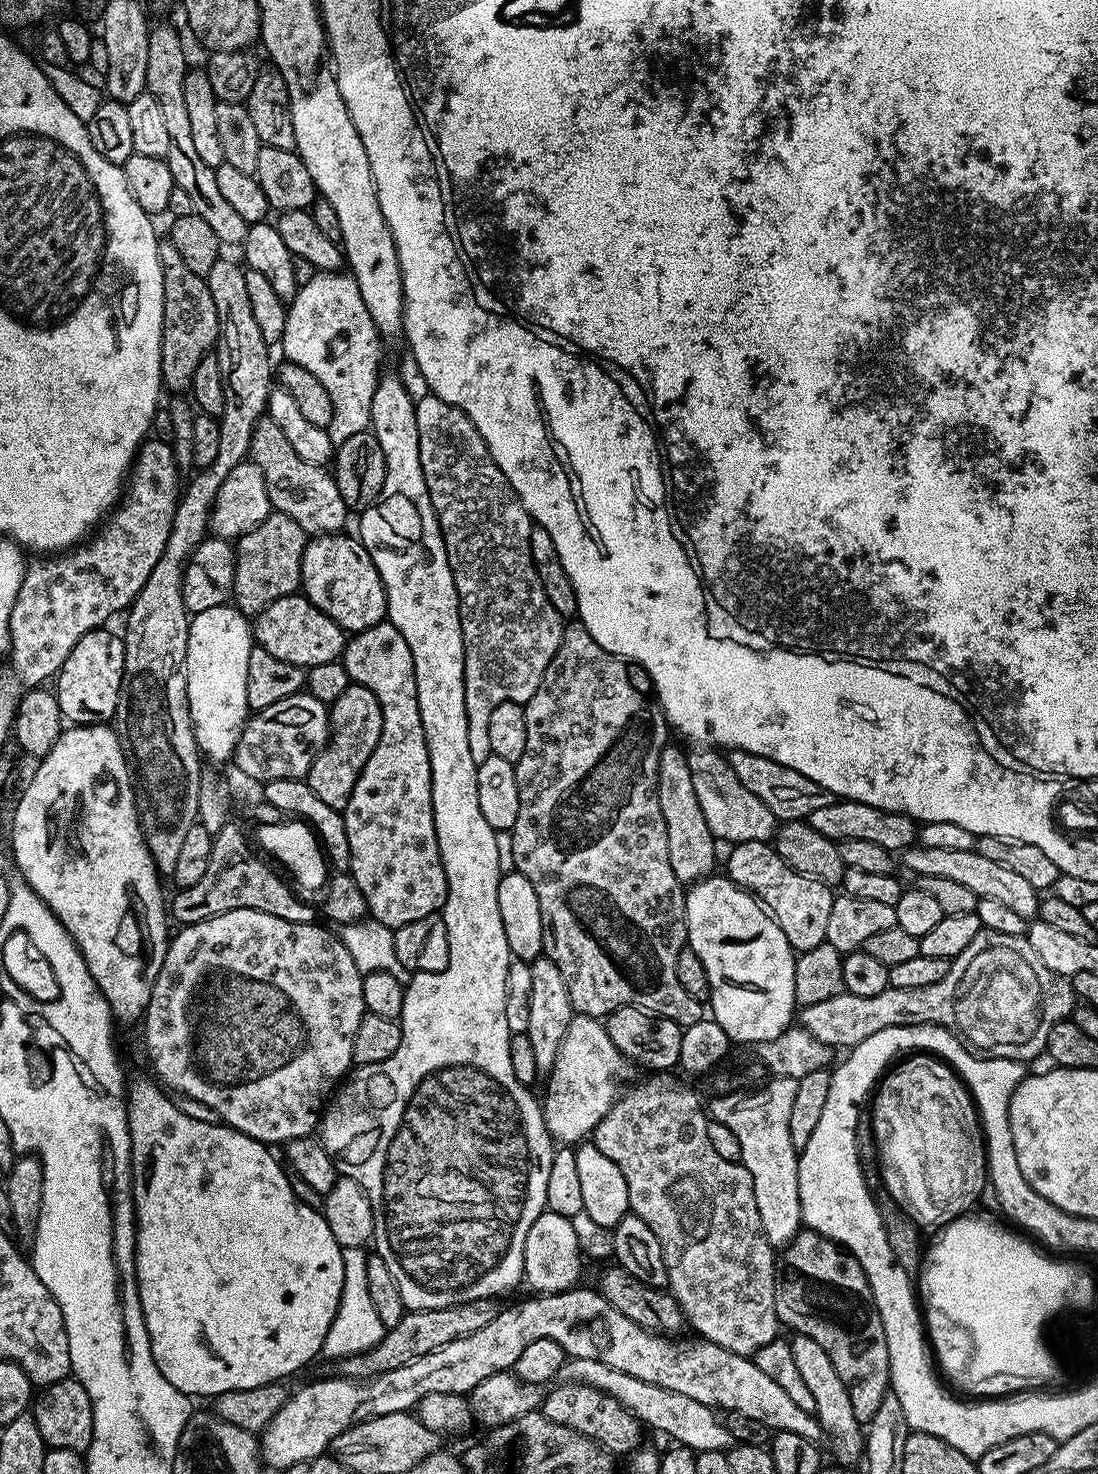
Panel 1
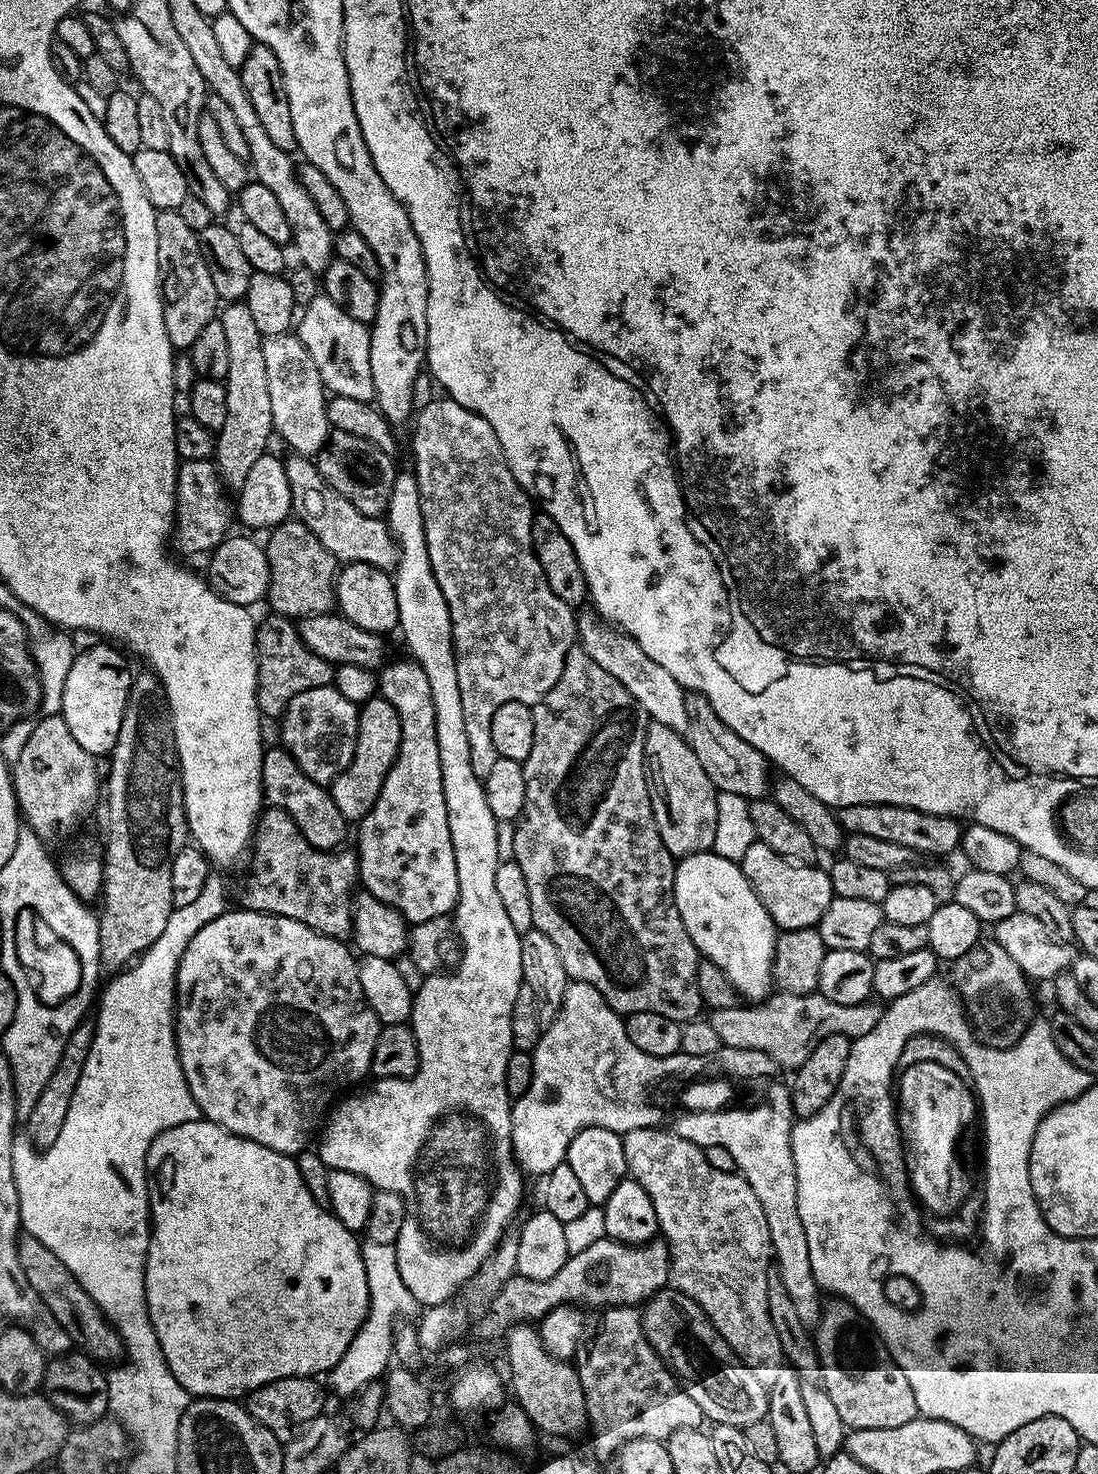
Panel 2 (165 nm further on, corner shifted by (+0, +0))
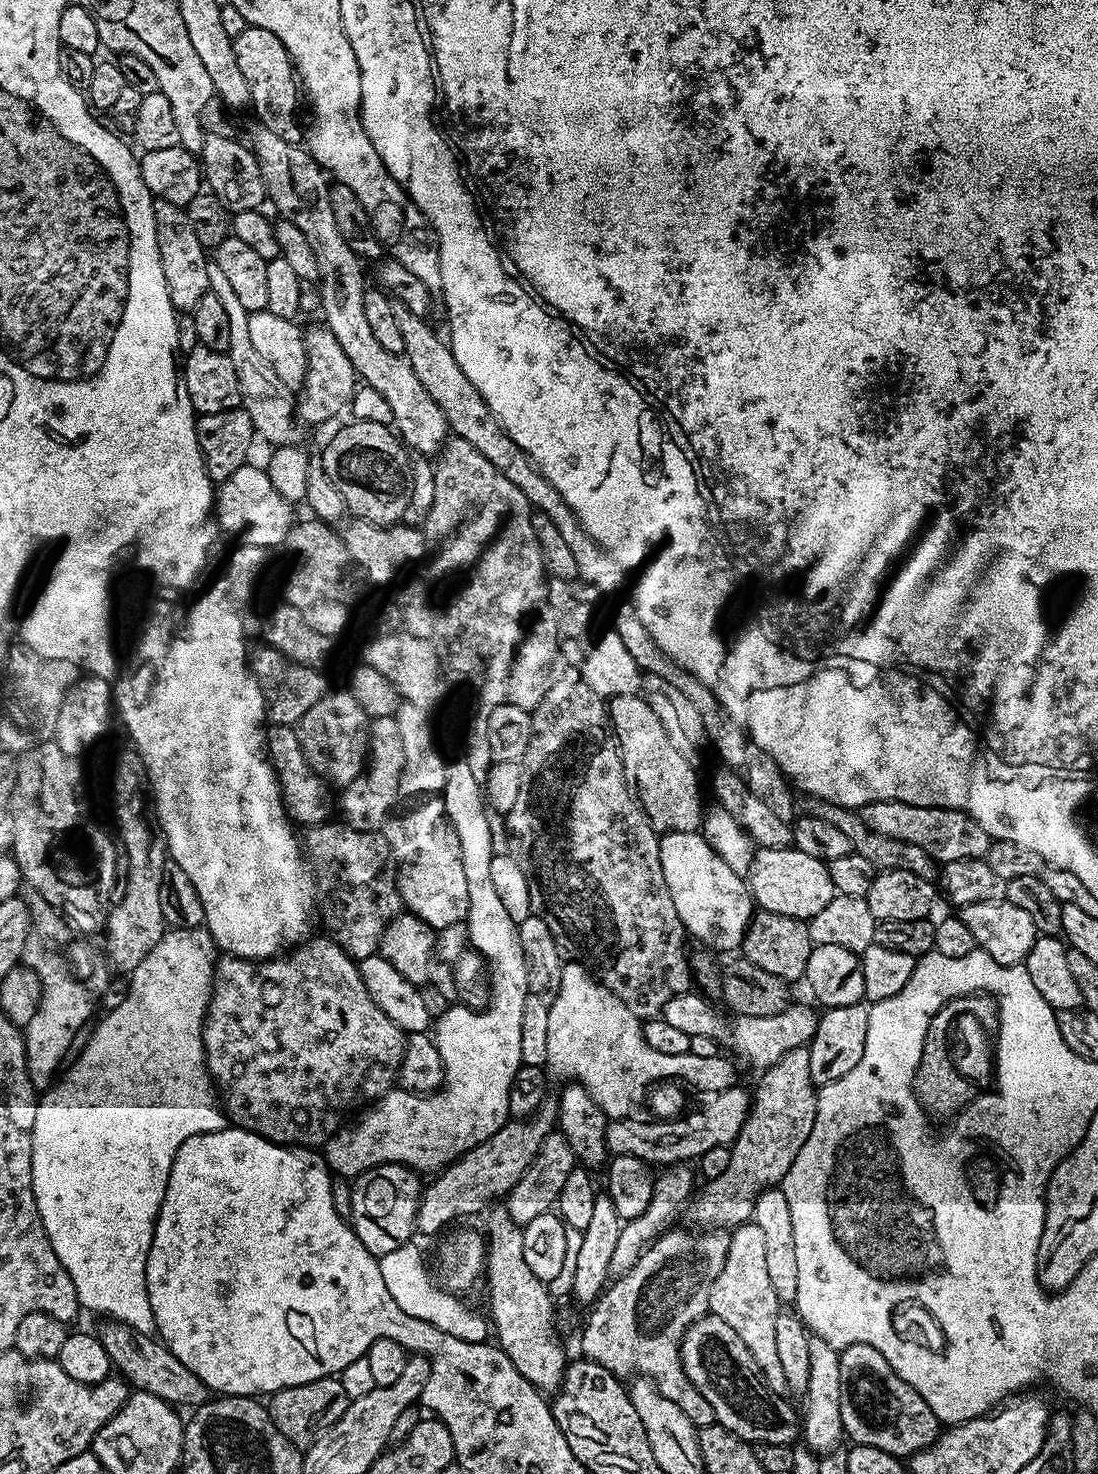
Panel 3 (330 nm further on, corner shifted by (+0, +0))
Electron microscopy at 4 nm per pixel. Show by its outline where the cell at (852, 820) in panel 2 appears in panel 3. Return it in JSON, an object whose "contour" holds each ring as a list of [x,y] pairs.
{"contour":[[[879,800],[864,805],[859,813],[868,828],[886,834],[886,838],[898,838],[898,842],[914,842],[914,846],[922,846],[926,854],[944,864],[955,860],[979,860],[988,854],[988,831],[973,816],[956,808],[927,808],[897,800]]]}

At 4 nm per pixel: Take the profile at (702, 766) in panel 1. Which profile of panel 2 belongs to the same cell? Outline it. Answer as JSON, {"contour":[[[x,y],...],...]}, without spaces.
{"contour":[[[592,610],[581,611],[576,616],[576,634],[579,647],[584,648],[590,658],[594,658],[598,666],[602,666],[602,670],[614,674],[614,678],[618,678],[618,682],[622,682],[622,686],[630,690],[649,721],[670,726],[670,730],[681,734],[687,733],[686,689],[665,668],[658,666],[658,662],[654,662],[654,658],[650,658],[650,654],[646,654],[646,650],[642,650],[638,642],[634,642],[634,638],[630,638],[607,620],[601,620]]]}

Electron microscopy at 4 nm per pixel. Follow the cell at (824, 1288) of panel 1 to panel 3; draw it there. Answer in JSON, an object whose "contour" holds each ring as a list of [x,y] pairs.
{"contour":[[[851,1344],[845,1348],[839,1349],[840,1361],[838,1362],[838,1378],[840,1379],[840,1413],[842,1414],[842,1426],[844,1427],[844,1436],[852,1444],[861,1444],[862,1446],[874,1446],[886,1454],[897,1458],[911,1458],[914,1453],[921,1452],[923,1448],[929,1448],[936,1441],[937,1436],[942,1431],[942,1422],[926,1406],[926,1402],[874,1350],[874,1346],[869,1344]]]}

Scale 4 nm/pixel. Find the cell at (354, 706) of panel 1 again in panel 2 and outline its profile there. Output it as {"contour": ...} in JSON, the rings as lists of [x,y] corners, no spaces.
{"contour":[[[379,694],[371,696],[360,708],[358,722],[358,738],[354,746],[354,758],[350,758],[350,766],[334,778],[330,791],[342,818],[350,822],[358,822],[378,802],[378,794],[382,790],[382,782],[386,782],[386,774],[394,766],[398,746],[402,742],[402,722],[398,718],[398,710],[386,702]]]}

